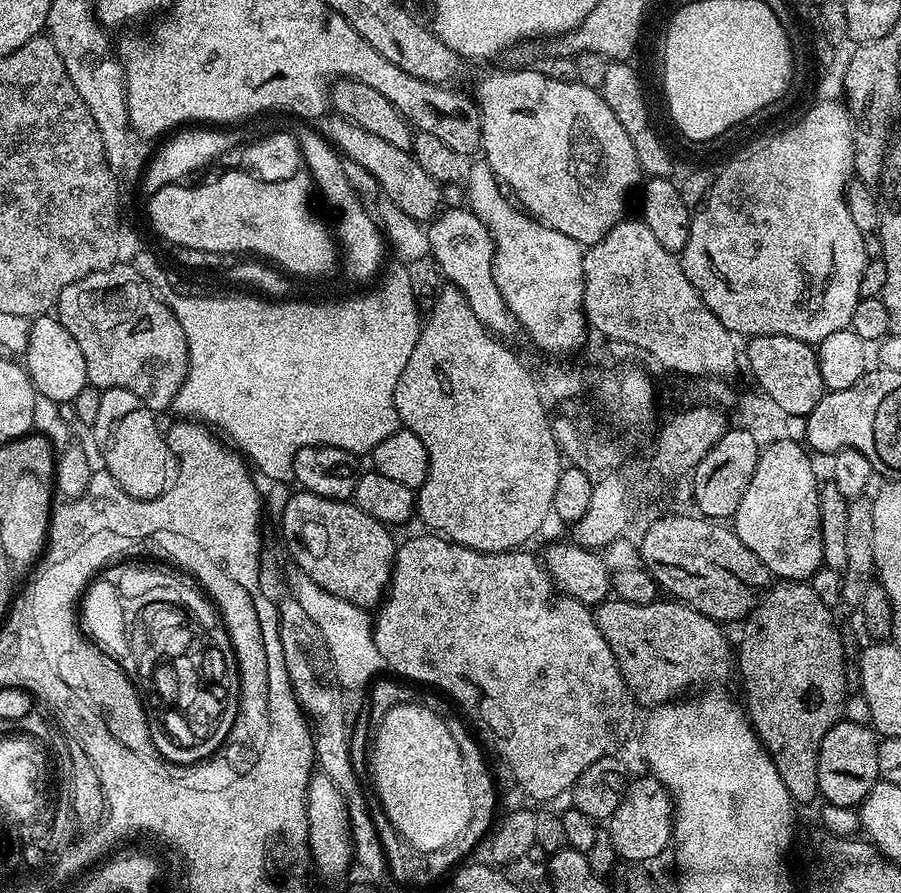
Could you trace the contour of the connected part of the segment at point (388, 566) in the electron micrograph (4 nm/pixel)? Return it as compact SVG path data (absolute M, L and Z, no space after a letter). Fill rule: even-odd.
M296 490L296 493L284 504L284 513L280 516L280 528L284 531L284 544L292 555L299 571L318 582L322 590L334 594L343 600L349 600L359 608L368 610L383 601L388 584L392 581L392 566L396 562L397 541L392 541L389 525L381 520L370 518L357 504L348 500L331 500L313 492Z

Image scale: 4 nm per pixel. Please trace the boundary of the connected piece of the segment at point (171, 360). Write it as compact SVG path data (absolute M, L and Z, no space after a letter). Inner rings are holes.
M117 262L111 264L106 270L98 270L86 278L66 286L66 290L62 290L60 295L58 318L62 322L62 326L66 326L66 330L70 330L70 334L74 334L74 342L78 342L78 347L82 350L82 358L86 358L86 374L91 387L101 390L105 388L130 390L135 396L142 398L142 402L154 414L161 414L160 412L173 407L176 396L180 393L180 388L188 376L188 343L186 342L186 334L182 334L182 326L178 326L178 318L174 318L171 308L160 299L152 285L146 283L142 278L142 274L138 274L138 270L132 267L131 263Z

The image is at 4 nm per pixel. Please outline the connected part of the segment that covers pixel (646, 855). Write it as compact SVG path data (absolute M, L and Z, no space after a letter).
M643 774L625 787L620 805L607 821L606 829L616 847L616 855L624 862L648 862L669 851L674 840L674 805L672 795L651 774Z

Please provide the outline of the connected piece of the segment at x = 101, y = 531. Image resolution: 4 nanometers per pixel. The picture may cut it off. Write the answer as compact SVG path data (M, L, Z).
M200 422L180 423L184 424L176 424L166 432L171 455L180 459L180 469L177 472L175 469L174 479L160 495L153 500L95 500L92 494L65 499L64 505L51 513L43 556L48 560L72 560L72 568L76 568L76 572L89 572L95 577L107 560L114 559L123 550L124 540L128 544L143 545L144 532L152 532L152 528L160 524L160 528L176 528L176 532L188 532L192 540L200 540L204 548L212 548L212 556L220 556L220 560L224 560L228 568L236 564L236 576L240 576L240 580L252 580L252 564L260 564L262 559L260 492L252 481L253 473L245 457L235 447L225 443L211 427Z

